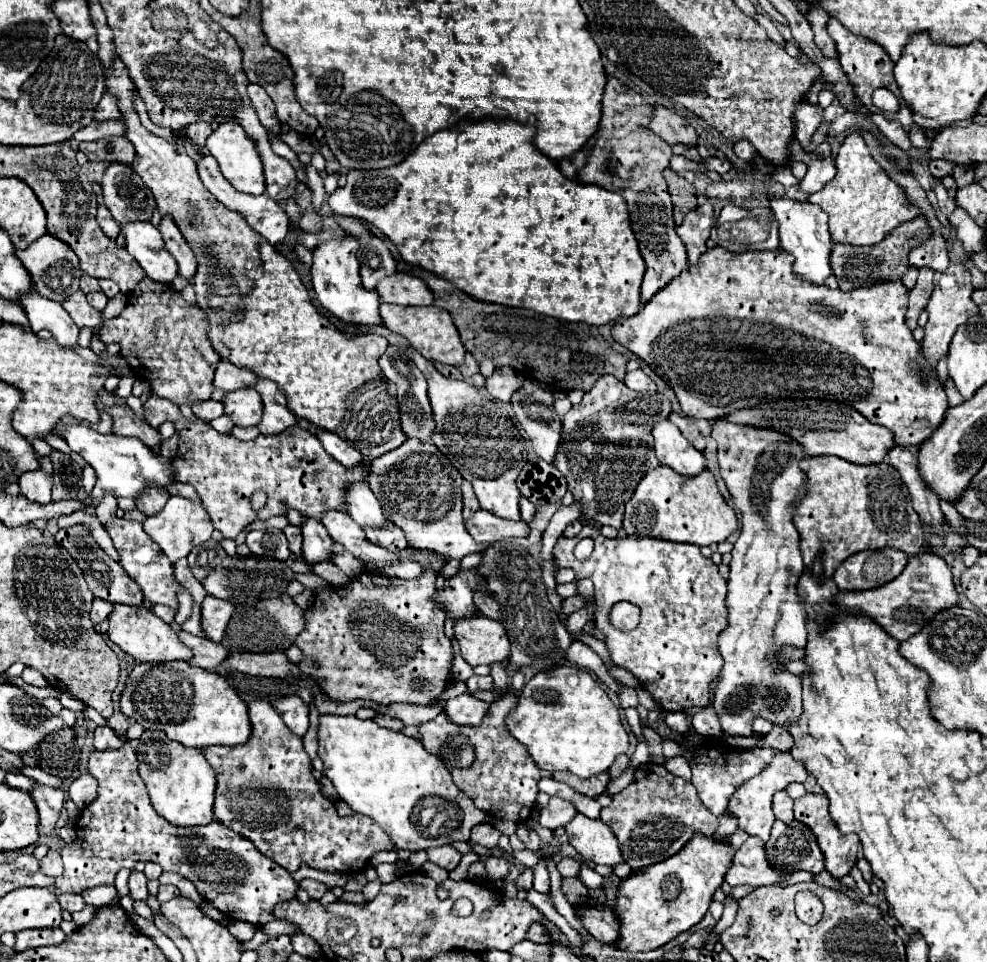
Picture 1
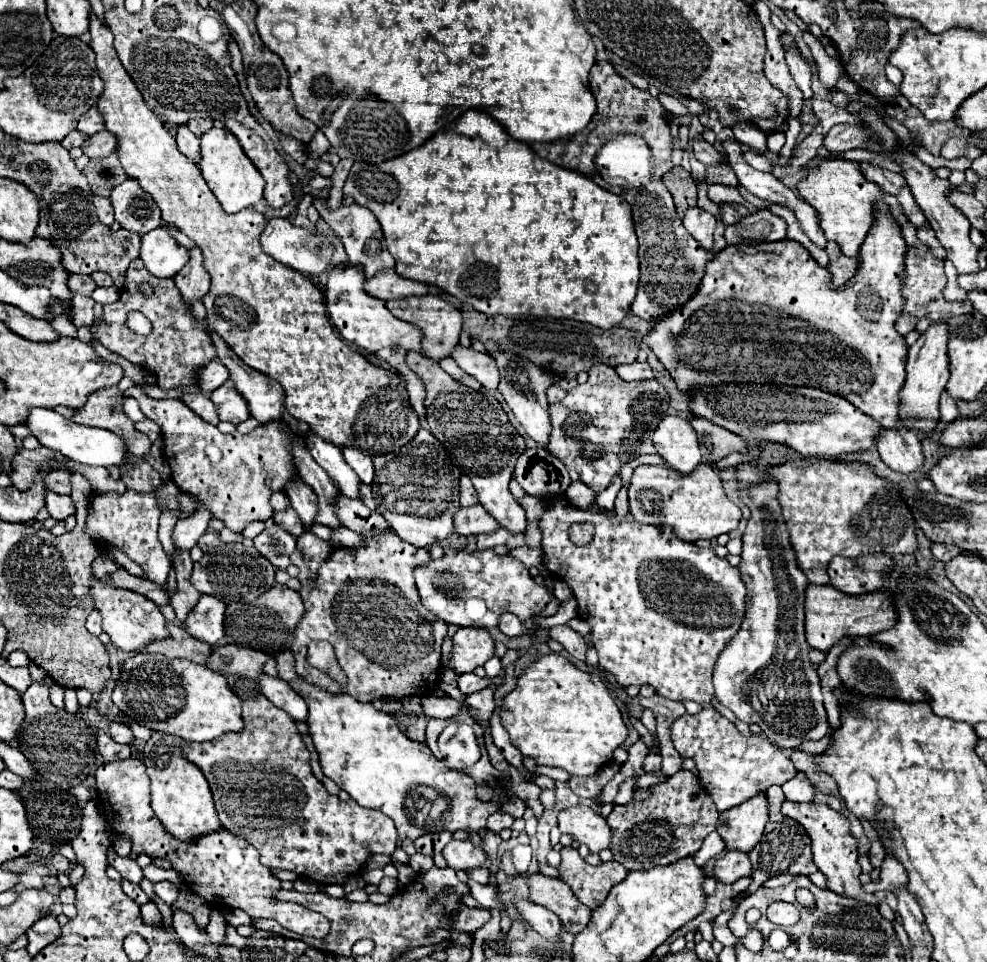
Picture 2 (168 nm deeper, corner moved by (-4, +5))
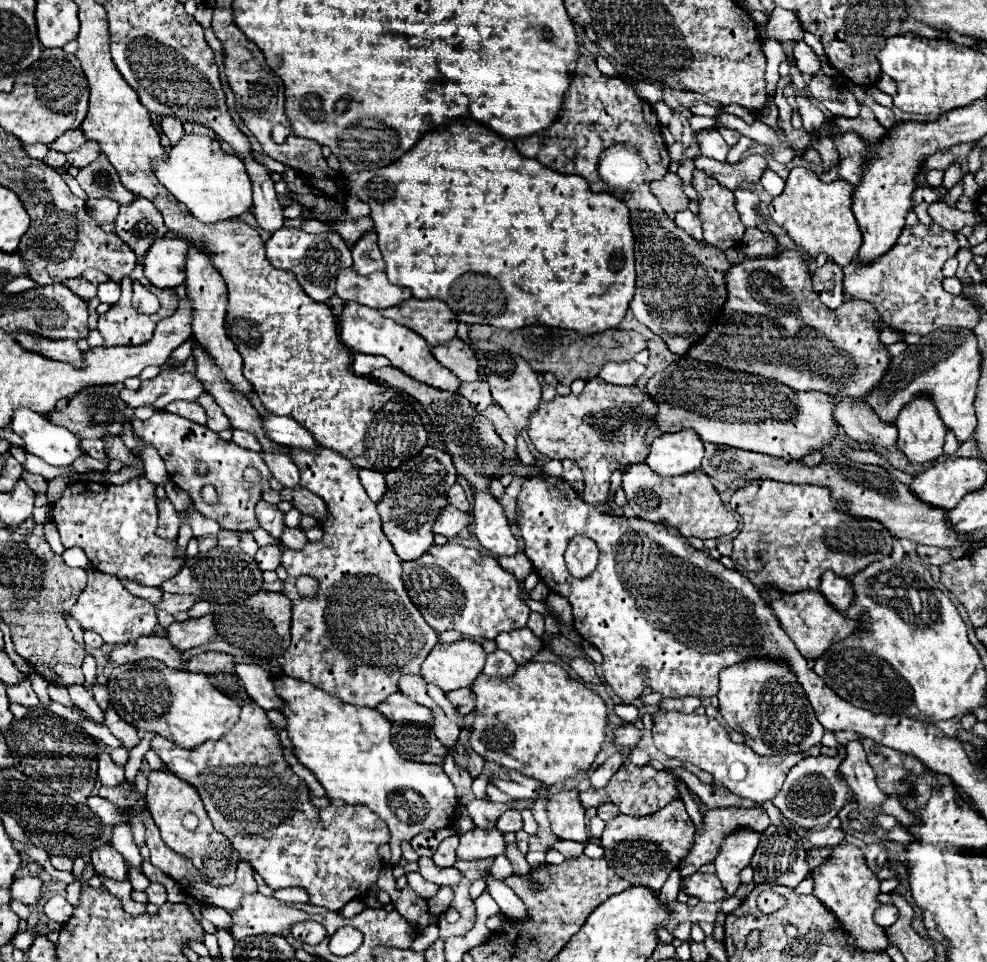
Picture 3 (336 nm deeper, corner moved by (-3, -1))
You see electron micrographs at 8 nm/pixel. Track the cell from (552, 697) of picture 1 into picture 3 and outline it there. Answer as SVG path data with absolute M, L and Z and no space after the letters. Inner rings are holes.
M553 662L521 664L509 678L489 678L485 674L479 674L477 682L471 686L471 692L475 694L475 710L473 710L475 718L469 728L471 748L483 760L517 770L539 782L557 784L587 772L607 738L605 702L593 690L571 678L561 666Z

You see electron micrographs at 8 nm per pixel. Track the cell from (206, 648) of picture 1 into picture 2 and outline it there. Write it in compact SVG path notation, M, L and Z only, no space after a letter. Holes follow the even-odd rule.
M168 624L170 630L170 638L162 640L162 642L152 642L146 652L160 652L168 658L188 658L192 662L198 664L206 664L206 658L210 658L212 646L190 636L186 630L182 630L182 626L174 626Z

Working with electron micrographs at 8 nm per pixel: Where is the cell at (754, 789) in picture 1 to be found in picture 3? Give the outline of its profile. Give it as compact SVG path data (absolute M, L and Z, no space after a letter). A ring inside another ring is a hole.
M733 832L729 840L723 840L721 856L715 860L717 878L721 880L727 896L733 896L741 884L739 872L751 862L751 856L759 844L759 834L755 832Z

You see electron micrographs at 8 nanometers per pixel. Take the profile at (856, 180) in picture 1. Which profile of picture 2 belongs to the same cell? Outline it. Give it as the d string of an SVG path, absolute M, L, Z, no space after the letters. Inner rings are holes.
M830 158L820 162L800 184L798 184L800 196L814 206L814 210L820 214L820 226L826 236L826 240L838 242L840 250L846 256L858 256L862 242L866 240L874 220L876 220L876 204L882 202L890 206L890 214L896 220L898 226L906 222L906 216L902 214L902 208L898 206L898 200L890 194L886 194L876 182L870 182L858 162L842 160L842 158Z

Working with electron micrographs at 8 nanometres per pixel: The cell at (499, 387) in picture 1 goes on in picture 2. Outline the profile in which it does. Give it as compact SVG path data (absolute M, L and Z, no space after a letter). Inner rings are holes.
M458 346L452 352L452 358L456 360L456 364L466 370L466 374L472 374L484 388L488 390L496 390L500 384L500 372L496 366L496 360L490 354L480 354L474 352L470 346Z

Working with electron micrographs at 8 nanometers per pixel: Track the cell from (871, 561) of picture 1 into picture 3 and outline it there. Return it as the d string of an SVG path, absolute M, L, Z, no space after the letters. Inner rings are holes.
M825 572L821 576L821 586L819 592L825 596L825 600L829 600L829 604L833 604L833 608L837 608L839 612L845 612L853 600L853 586L849 584L847 578L839 578L833 576L833 572Z

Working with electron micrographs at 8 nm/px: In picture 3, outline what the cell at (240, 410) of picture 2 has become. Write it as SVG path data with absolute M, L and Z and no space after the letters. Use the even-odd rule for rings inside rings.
M207 392L201 394L197 398L197 404L201 404L205 408L205 414L207 414L207 428L213 430L213 432L221 432L225 428L229 428L229 418L223 414L221 406L213 400L213 396L209 396Z

